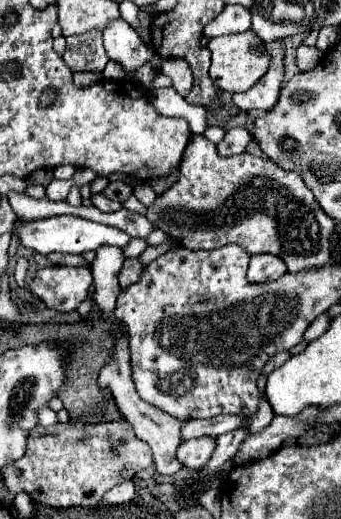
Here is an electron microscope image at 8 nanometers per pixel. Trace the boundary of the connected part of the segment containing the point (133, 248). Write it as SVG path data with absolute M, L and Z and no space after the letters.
M132 238L129 244L123 248L125 259L138 257L147 248L148 244L145 240L139 238Z

